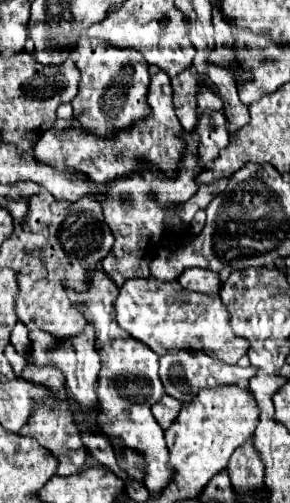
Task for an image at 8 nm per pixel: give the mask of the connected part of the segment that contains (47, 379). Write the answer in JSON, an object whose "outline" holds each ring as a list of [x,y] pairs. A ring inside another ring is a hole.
{"outline":[[[32,359],[26,361],[26,367],[22,371],[22,377],[32,381],[32,383],[42,383],[46,387],[50,387],[60,399],[66,397],[66,381],[62,371],[58,371],[56,367],[38,367],[32,363]]]}

